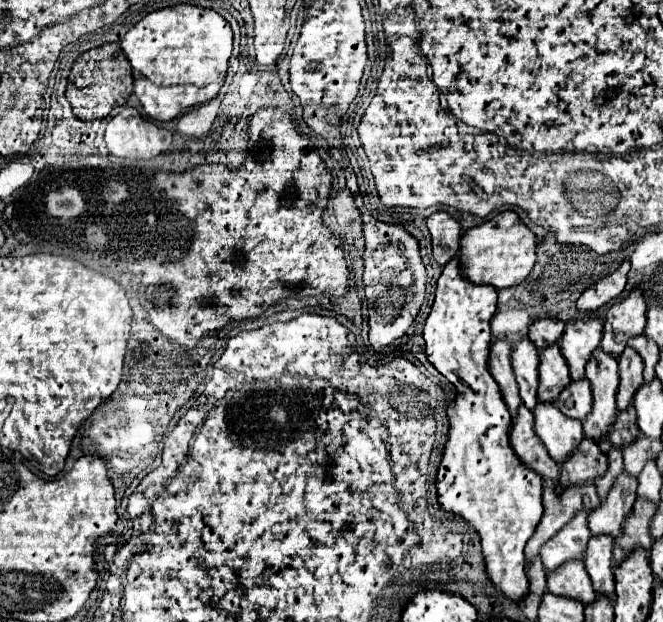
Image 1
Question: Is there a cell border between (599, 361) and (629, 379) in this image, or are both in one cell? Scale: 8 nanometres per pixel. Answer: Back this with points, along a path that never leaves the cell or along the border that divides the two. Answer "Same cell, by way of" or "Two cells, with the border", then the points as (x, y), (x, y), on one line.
Two cells, with the border (617, 357), (619, 368), (618, 376), (620, 377), (620, 383), (618, 384), (618, 389), (616, 392), (617, 410)

